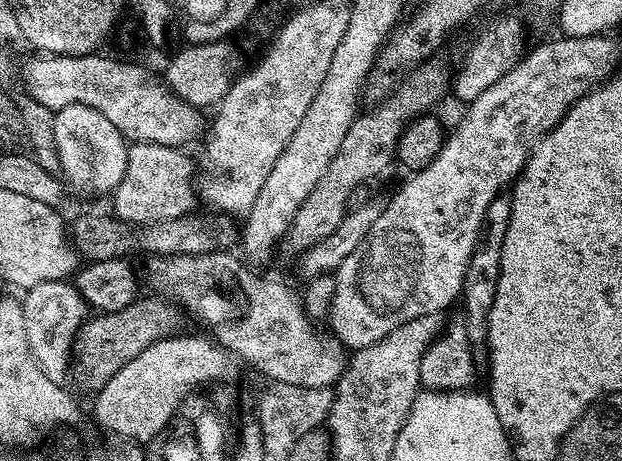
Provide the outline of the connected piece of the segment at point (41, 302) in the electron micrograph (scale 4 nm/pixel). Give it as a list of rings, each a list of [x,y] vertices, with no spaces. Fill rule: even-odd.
[[[47,280],[35,284],[24,291],[21,307],[23,308],[23,324],[27,330],[27,344],[31,348],[33,359],[48,378],[64,383],[71,370],[73,341],[91,308],[83,300],[76,285],[69,280],[60,282]]]

